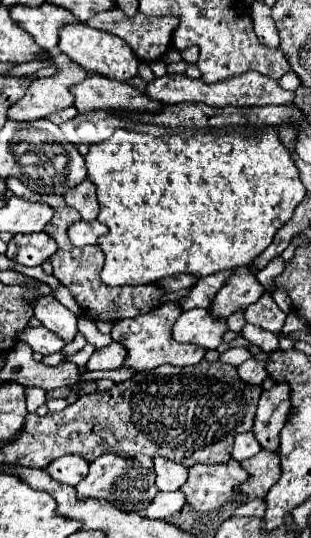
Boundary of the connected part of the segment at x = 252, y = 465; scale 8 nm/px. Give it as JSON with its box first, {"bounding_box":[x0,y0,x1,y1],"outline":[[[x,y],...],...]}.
{"bounding_box":[240,451,280,499],"outline":[[[260,451],[258,455],[240,461],[244,471],[248,471],[248,481],[240,485],[240,495],[246,499],[256,499],[256,497],[266,497],[268,489],[278,481],[280,477],[280,459],[278,453],[270,451]]]}

